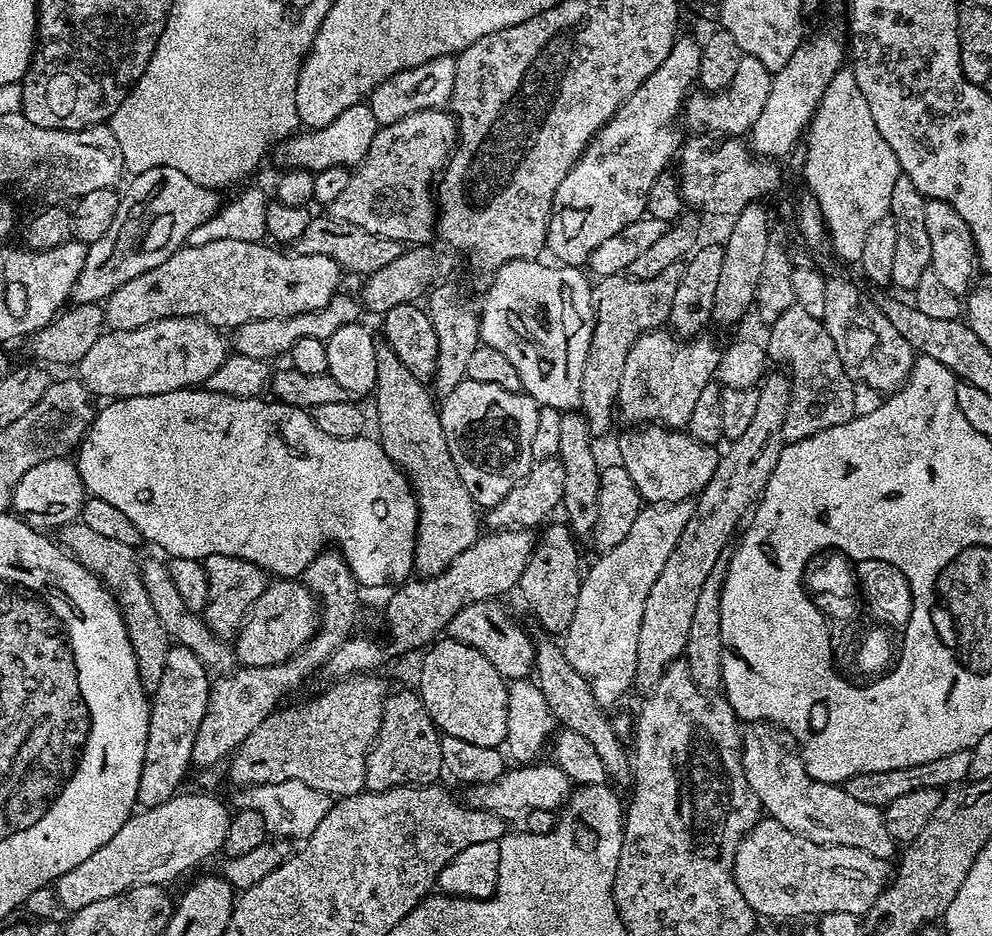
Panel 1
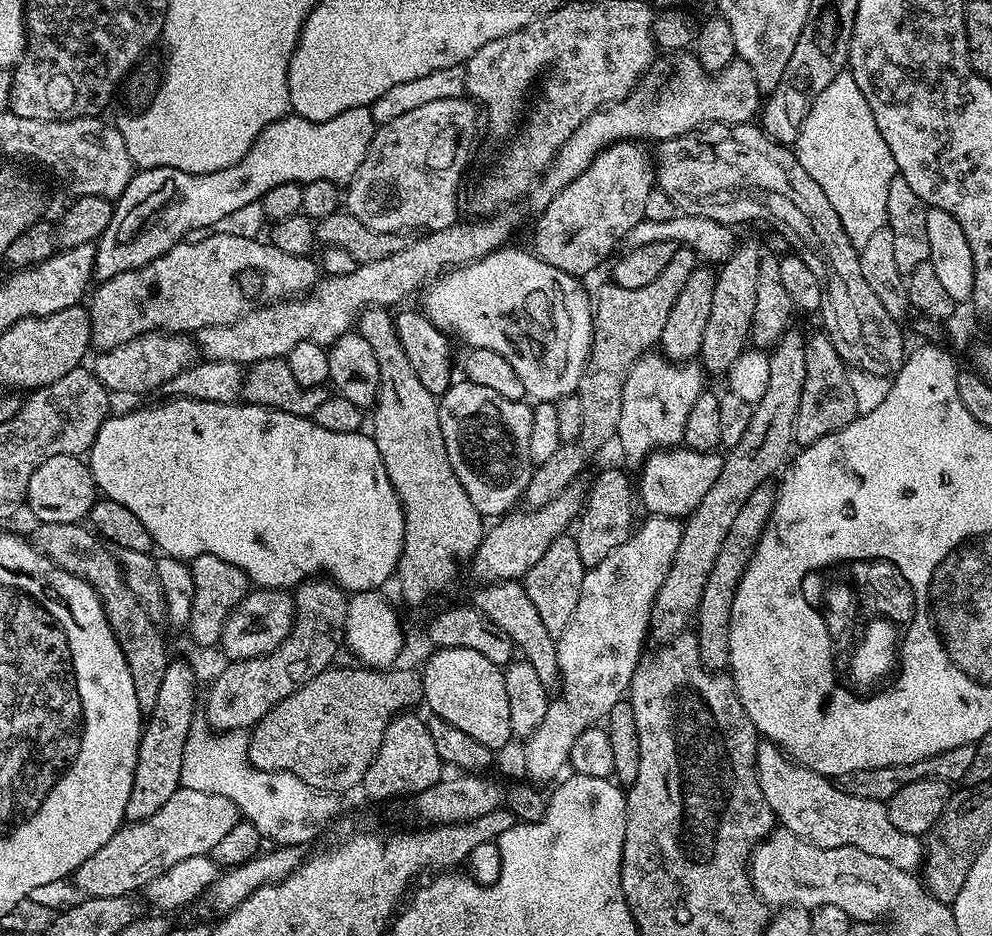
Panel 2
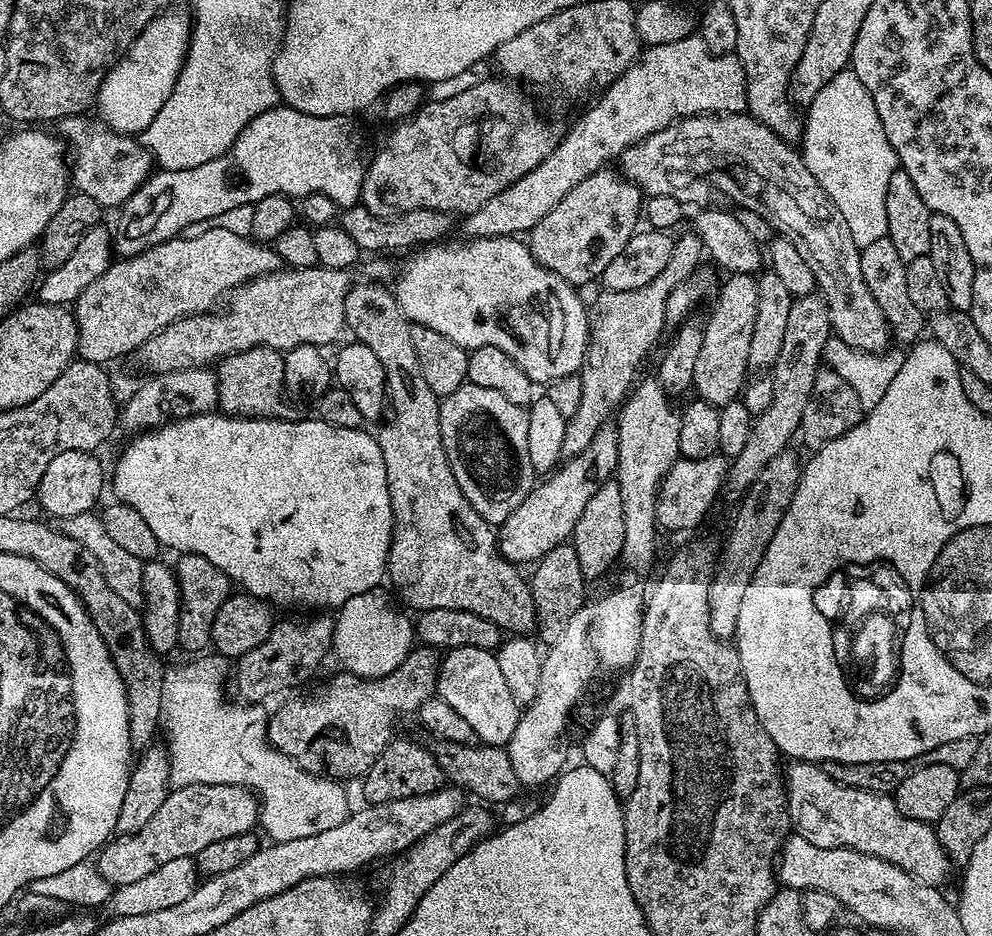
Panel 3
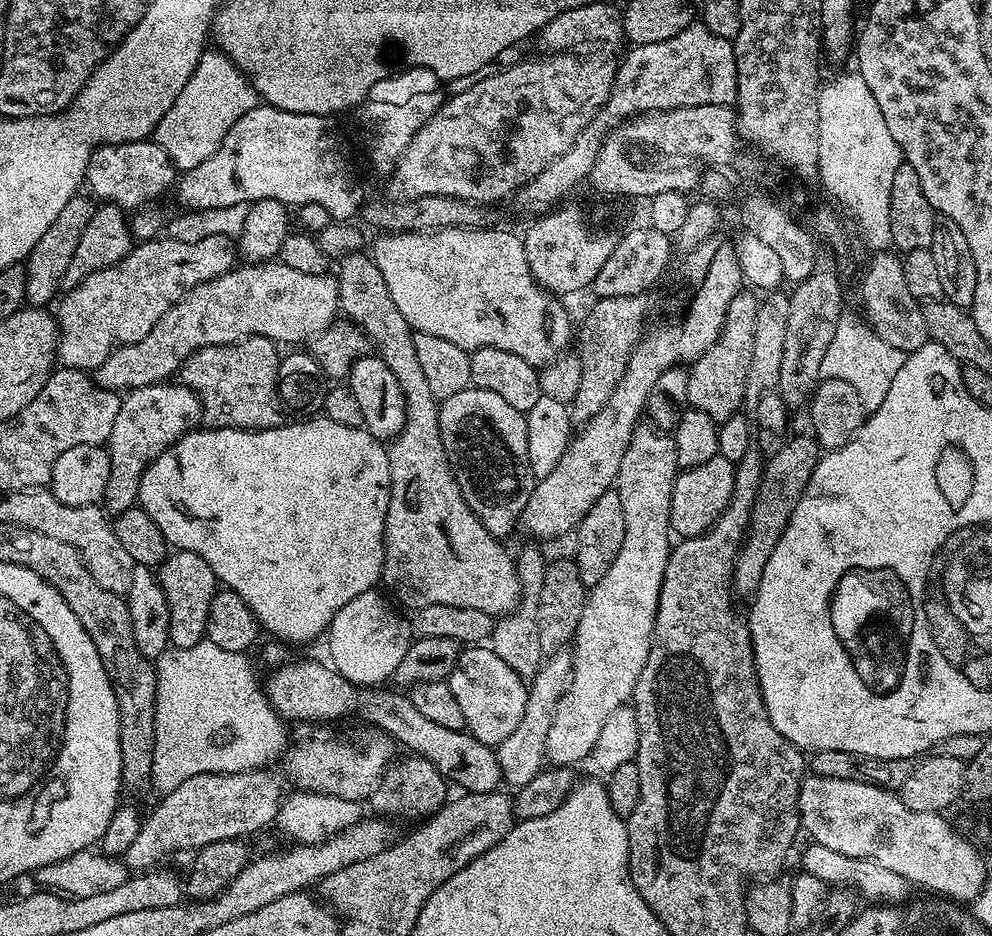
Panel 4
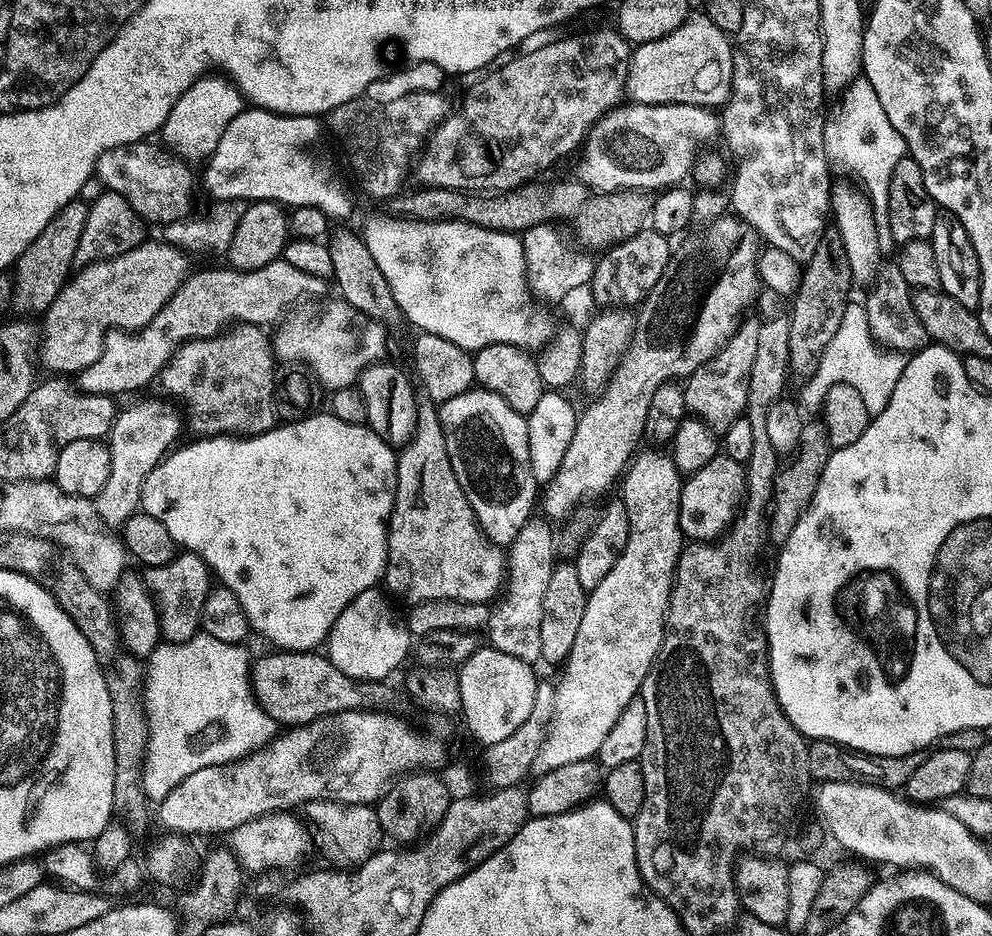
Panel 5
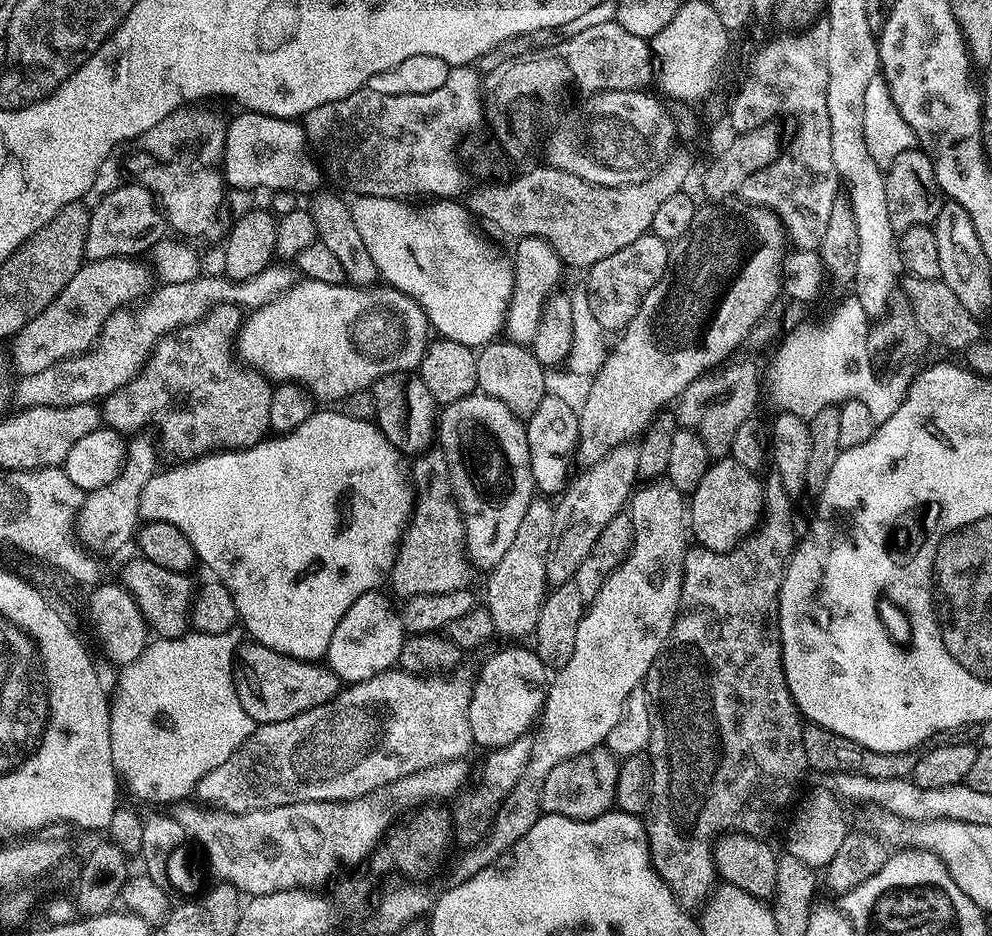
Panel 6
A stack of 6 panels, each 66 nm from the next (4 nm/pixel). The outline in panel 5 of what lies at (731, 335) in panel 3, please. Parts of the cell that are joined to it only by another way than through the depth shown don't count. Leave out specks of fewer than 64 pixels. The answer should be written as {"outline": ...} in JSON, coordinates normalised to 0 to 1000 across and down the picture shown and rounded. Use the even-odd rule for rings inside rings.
{"outline":[[[751,341],[736,362],[727,370],[726,377],[715,385],[693,403],[689,411],[690,428],[694,440],[701,448],[707,449],[716,459],[729,464],[741,449],[751,443],[754,435],[754,418],[756,417],[756,391],[760,387],[764,371],[764,353],[767,343]]]}

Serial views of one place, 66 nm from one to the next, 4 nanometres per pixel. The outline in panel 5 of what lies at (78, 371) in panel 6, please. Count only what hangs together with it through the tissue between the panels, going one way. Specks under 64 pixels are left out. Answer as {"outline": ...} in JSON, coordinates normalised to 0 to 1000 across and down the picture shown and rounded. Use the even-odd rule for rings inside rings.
{"outline":[[[284,276],[264,284],[264,288],[251,291],[225,285],[195,290],[146,350],[109,355],[99,387],[87,391],[87,395],[79,400],[81,418],[114,425],[121,425],[124,419],[137,419],[152,406],[154,409],[177,373],[190,363],[218,359],[235,344],[270,348],[273,342],[283,341],[285,329],[292,328],[309,312],[323,312],[329,308],[328,300],[304,293],[304,288],[292,284],[292,280]]]}

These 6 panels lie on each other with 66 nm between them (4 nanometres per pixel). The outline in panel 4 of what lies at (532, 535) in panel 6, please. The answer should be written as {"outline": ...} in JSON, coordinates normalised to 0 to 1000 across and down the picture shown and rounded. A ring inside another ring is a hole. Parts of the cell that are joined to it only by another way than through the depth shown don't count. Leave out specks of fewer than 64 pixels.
{"outline":[[[528,585],[518,594],[520,612],[524,619],[525,640],[519,654],[513,654],[511,658],[505,658],[496,668],[494,691],[502,703],[524,722],[535,724],[544,717],[544,710],[549,704],[550,698],[546,694],[546,686],[542,682],[542,665],[540,663],[540,649],[546,635],[546,622],[552,608],[553,599],[540,585]]]}

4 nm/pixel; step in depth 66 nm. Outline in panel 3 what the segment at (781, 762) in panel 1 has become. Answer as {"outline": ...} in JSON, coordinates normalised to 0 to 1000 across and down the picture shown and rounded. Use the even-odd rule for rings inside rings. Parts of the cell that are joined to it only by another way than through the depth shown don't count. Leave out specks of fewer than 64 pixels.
{"outline":[[[798,814],[795,815],[795,821],[792,821],[792,845],[794,847],[794,869],[798,875],[798,884],[808,894],[813,895],[813,900],[821,900],[821,904],[829,904],[830,906],[856,906],[857,908],[865,908],[872,910],[878,915],[889,917],[893,921],[897,921],[901,925],[905,925],[909,929],[913,929],[921,938],[925,938],[934,944],[942,944],[945,947],[951,946],[951,940],[955,938],[956,931],[962,927],[961,920],[958,918],[955,910],[946,900],[944,894],[944,887],[940,880],[933,878],[925,878],[921,874],[913,874],[906,865],[903,864],[902,854],[898,849],[890,846],[880,846],[874,842],[861,842],[858,838],[847,838],[844,833],[840,833],[839,829],[826,815],[823,814]]]}

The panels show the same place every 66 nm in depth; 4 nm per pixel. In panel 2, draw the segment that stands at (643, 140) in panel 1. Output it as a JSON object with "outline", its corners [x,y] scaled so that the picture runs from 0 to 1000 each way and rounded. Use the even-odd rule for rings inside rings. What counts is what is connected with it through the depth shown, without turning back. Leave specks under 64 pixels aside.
{"outline":[[[626,150],[624,154],[616,154],[614,158],[607,160],[603,165],[601,172],[597,174],[590,184],[583,186],[583,190],[579,190],[579,194],[575,194],[575,199],[571,199],[567,202],[565,206],[549,220],[543,228],[544,236],[540,239],[540,262],[538,262],[538,268],[544,277],[548,278],[554,284],[567,288],[571,293],[575,293],[582,297],[590,297],[589,295],[595,294],[613,272],[616,275],[618,270],[622,268],[620,265],[623,264],[624,261],[626,264],[627,257],[635,250],[635,246],[639,245],[639,241],[642,241],[645,235],[649,234],[651,212],[655,212],[655,207],[659,204],[659,171],[655,162],[652,162],[649,158],[652,157],[650,157],[648,153],[640,150]]]}

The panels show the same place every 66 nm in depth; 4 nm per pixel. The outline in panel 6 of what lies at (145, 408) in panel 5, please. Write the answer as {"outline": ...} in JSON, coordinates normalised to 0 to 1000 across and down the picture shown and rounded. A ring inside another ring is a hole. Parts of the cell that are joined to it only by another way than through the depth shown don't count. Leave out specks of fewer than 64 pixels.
{"outline":[[[137,464],[128,471],[125,480],[125,496],[121,499],[119,511],[111,515],[111,519],[103,519],[99,524],[88,527],[85,540],[81,542],[81,549],[77,556],[78,572],[87,585],[96,591],[117,590],[125,580],[136,574],[139,561],[142,559],[141,533],[143,524],[147,524],[147,515],[157,507],[158,475],[149,466]]]}

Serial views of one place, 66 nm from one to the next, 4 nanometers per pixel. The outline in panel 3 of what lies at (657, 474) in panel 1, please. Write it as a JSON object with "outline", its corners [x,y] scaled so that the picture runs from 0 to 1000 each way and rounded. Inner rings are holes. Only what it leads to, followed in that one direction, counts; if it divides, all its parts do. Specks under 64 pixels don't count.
{"outline":[[[725,485],[703,491],[682,491],[665,516],[665,527],[661,533],[662,561],[673,568],[690,568],[693,564],[704,563],[721,541],[726,525],[731,525],[734,498],[735,493]]]}

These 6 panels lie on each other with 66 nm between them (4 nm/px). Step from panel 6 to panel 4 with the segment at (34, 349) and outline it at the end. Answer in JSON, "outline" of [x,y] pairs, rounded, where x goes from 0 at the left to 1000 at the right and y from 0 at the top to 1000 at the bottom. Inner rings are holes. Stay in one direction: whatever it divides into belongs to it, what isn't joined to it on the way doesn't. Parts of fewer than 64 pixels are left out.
{"outline":[[[216,252],[213,256],[201,256],[195,261],[168,254],[154,254],[138,260],[133,268],[127,271],[127,276],[91,293],[86,299],[79,301],[79,306],[64,313],[65,322],[63,316],[59,322],[60,330],[55,330],[54,333],[58,351],[55,384],[66,393],[82,395],[101,393],[103,387],[107,387],[107,382],[113,377],[113,373],[147,361],[147,357],[155,353],[159,340],[163,340],[163,335],[167,335],[171,327],[179,324],[186,312],[198,303],[233,291],[239,278],[239,266],[229,252]]]}

